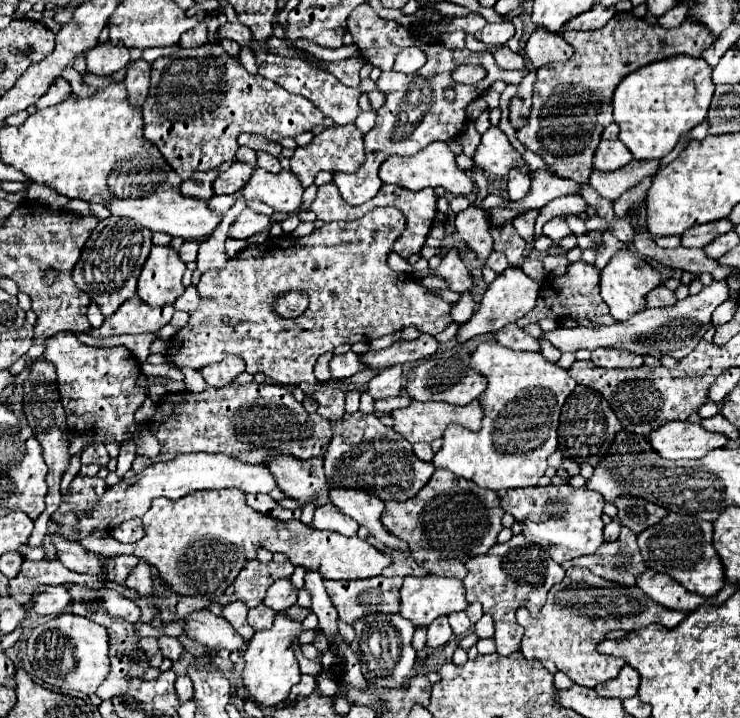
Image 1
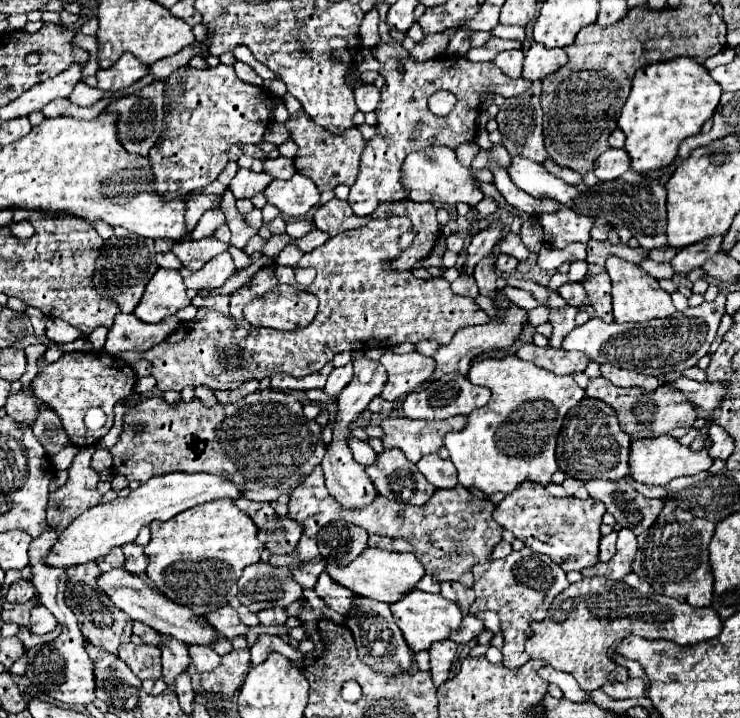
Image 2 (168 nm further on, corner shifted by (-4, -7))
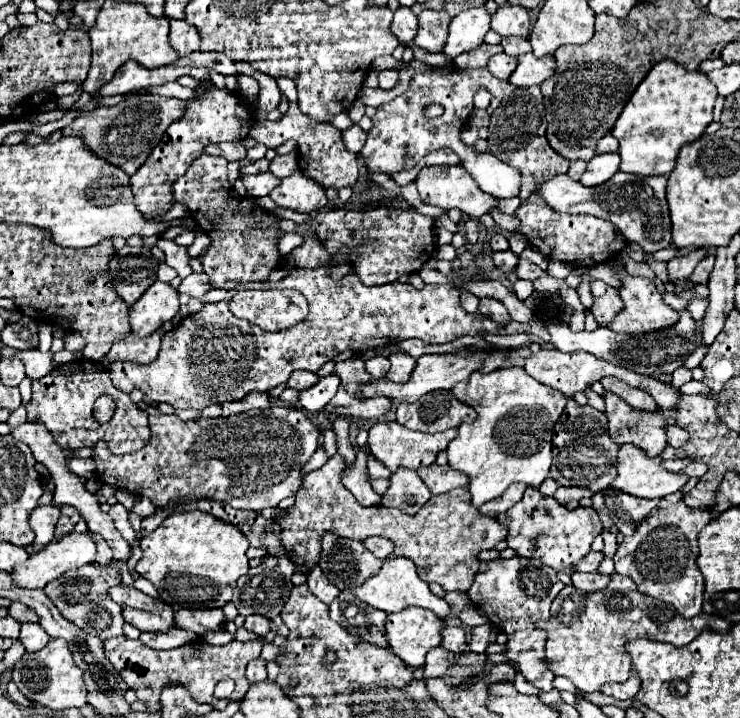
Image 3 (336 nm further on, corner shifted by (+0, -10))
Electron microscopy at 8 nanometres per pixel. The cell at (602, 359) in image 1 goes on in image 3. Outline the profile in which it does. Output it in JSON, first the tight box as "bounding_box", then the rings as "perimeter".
{"bounding_box":[600,379,658,411],"perimeter":[[[602,379],[600,383],[604,385],[606,391],[616,393],[620,399],[624,399],[634,409],[640,409],[640,411],[656,411],[658,409],[656,401],[646,391],[640,391],[636,387],[628,387],[626,383],[620,383],[620,379]]]}

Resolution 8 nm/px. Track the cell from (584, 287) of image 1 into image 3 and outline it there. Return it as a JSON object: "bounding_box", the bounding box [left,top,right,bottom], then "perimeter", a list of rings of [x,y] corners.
{"bounding_box":[592,281,624,325],"perimeter":[[[592,281],[592,295],[594,295],[594,305],[592,305],[592,313],[598,321],[598,325],[608,325],[610,319],[624,309],[624,303],[618,295],[618,291],[610,285],[606,285],[604,281]]]}

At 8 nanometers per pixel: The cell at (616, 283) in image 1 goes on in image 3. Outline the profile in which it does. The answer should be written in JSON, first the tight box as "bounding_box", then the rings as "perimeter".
{"bounding_box":[610,271,680,335],"perimeter":[[[614,271],[620,279],[622,279],[622,287],[620,287],[620,297],[624,299],[624,311],[620,311],[610,321],[610,329],[616,333],[626,333],[626,335],[638,335],[638,333],[652,333],[652,331],[662,331],[668,327],[676,325],[676,319],[680,319],[678,311],[674,311],[672,307],[668,307],[662,299],[662,295],[658,293],[656,285],[652,279],[644,279],[644,277],[628,277],[628,273],[622,271]]]}

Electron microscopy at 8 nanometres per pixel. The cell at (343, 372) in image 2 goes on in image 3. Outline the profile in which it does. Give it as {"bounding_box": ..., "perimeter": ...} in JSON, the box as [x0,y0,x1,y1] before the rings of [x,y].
{"bounding_box":[298,375,340,413],"perimeter":[[[336,375],[322,377],[314,387],[300,391],[298,407],[304,411],[310,411],[310,413],[322,411],[330,403],[330,399],[336,395],[338,385],[340,385],[340,379],[336,379]]]}

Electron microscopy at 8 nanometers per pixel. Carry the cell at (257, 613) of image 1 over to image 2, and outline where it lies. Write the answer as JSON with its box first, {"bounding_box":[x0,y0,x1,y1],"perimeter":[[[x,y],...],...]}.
{"bounding_box":[250,634,304,666],"perimeter":[[[260,634],[256,644],[250,648],[252,654],[252,664],[260,664],[260,660],[264,660],[264,656],[268,656],[268,652],[280,652],[286,654],[290,660],[298,662],[302,666],[304,662],[304,654],[296,648],[292,648],[290,644],[282,642],[280,636],[272,636],[272,634]]]}

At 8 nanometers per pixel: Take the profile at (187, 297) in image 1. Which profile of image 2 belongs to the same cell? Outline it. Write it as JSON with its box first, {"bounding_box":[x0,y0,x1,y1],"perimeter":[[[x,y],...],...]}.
{"bounding_box":[191,294,230,317],"perimeter":[[[230,294],[210,295],[205,298],[197,295],[191,300],[191,304],[196,308],[205,307],[213,310],[218,310],[222,312],[224,315],[230,317],[229,301]]]}

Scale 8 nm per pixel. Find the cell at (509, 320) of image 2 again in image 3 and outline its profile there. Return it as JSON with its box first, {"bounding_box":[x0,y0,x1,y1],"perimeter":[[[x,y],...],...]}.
{"bounding_box":[360,349,488,403],"perimeter":[[[482,349],[472,351],[472,355],[468,359],[466,357],[458,357],[458,355],[422,355],[418,359],[418,365],[416,365],[412,377],[406,383],[392,383],[386,377],[384,379],[372,379],[364,387],[360,387],[360,395],[362,395],[362,399],[370,399],[370,397],[376,397],[376,395],[384,395],[388,399],[398,399],[398,401],[404,401],[404,403],[414,403],[422,395],[426,395],[430,391],[436,391],[436,389],[452,389],[458,381],[468,379],[472,371],[476,371],[478,367],[482,367],[482,363],[484,363],[486,357],[488,357],[488,351],[482,351]]]}

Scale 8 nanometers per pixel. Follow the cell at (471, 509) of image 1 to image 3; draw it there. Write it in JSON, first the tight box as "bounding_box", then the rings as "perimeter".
{"bounding_box":[280,453,508,593],"perimeter":[[[336,453],[324,467],[308,473],[296,493],[294,507],[288,509],[286,517],[280,519],[280,541],[284,549],[290,551],[296,567],[310,571],[318,563],[324,531],[356,541],[364,541],[376,535],[390,539],[394,543],[392,557],[410,559],[416,565],[418,577],[422,581],[438,583],[444,591],[466,593],[478,571],[480,561],[476,555],[484,549],[494,549],[496,543],[506,539],[508,529],[502,523],[496,523],[494,517],[482,515],[478,509],[474,509],[466,487],[452,489],[442,495],[432,495],[432,499],[412,517],[382,505],[362,507],[340,483],[344,465],[344,457]]]}

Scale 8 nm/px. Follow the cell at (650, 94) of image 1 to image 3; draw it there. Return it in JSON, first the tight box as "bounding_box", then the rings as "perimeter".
{"bounding_box":[610,61,718,175],"perimeter":[[[672,61],[656,63],[648,77],[644,77],[644,83],[634,91],[618,117],[618,123],[610,131],[620,143],[620,171],[634,175],[670,175],[676,165],[678,151],[696,141],[712,123],[716,97],[718,91],[708,83],[704,73],[684,71]]]}

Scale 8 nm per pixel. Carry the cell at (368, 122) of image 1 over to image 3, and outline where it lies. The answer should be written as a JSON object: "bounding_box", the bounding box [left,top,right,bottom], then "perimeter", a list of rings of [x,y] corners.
{"bounding_box":[342,125,366,155],"perimeter":[[[352,125],[342,131],[342,141],[350,153],[358,155],[360,149],[364,147],[364,139],[366,139],[366,133],[358,125]]]}

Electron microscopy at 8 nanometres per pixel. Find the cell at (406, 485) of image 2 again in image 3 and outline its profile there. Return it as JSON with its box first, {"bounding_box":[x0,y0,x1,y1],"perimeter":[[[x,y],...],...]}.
{"bounding_box":[382,469,432,515],"perimeter":[[[402,469],[390,477],[390,489],[382,497],[382,505],[396,507],[408,515],[416,515],[430,497],[432,493],[420,481],[416,471]]]}

